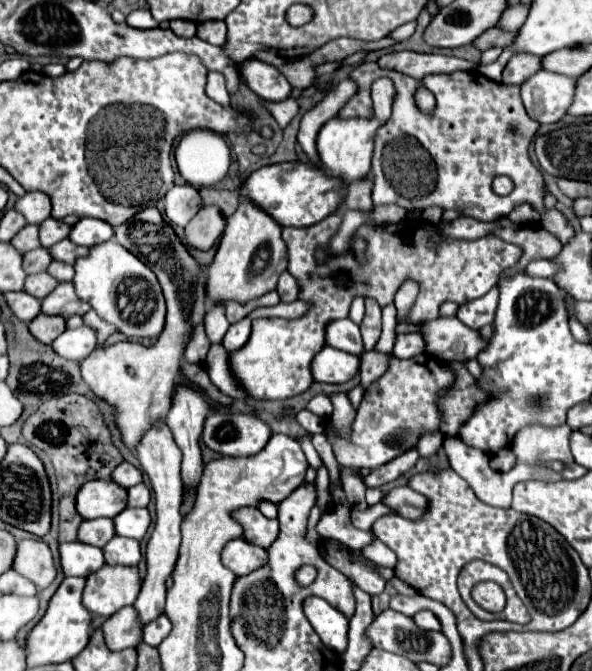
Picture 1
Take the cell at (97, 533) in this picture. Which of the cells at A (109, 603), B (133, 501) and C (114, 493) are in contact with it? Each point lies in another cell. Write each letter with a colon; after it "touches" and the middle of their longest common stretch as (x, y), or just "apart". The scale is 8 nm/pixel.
A: apart
B: apart
C: touches (98, 517)

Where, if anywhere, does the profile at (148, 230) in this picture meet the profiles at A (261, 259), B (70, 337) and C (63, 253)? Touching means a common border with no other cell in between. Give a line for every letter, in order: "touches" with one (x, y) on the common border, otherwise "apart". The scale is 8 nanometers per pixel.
A: touches (205, 291)
B: touches (89, 353)
C: apart

